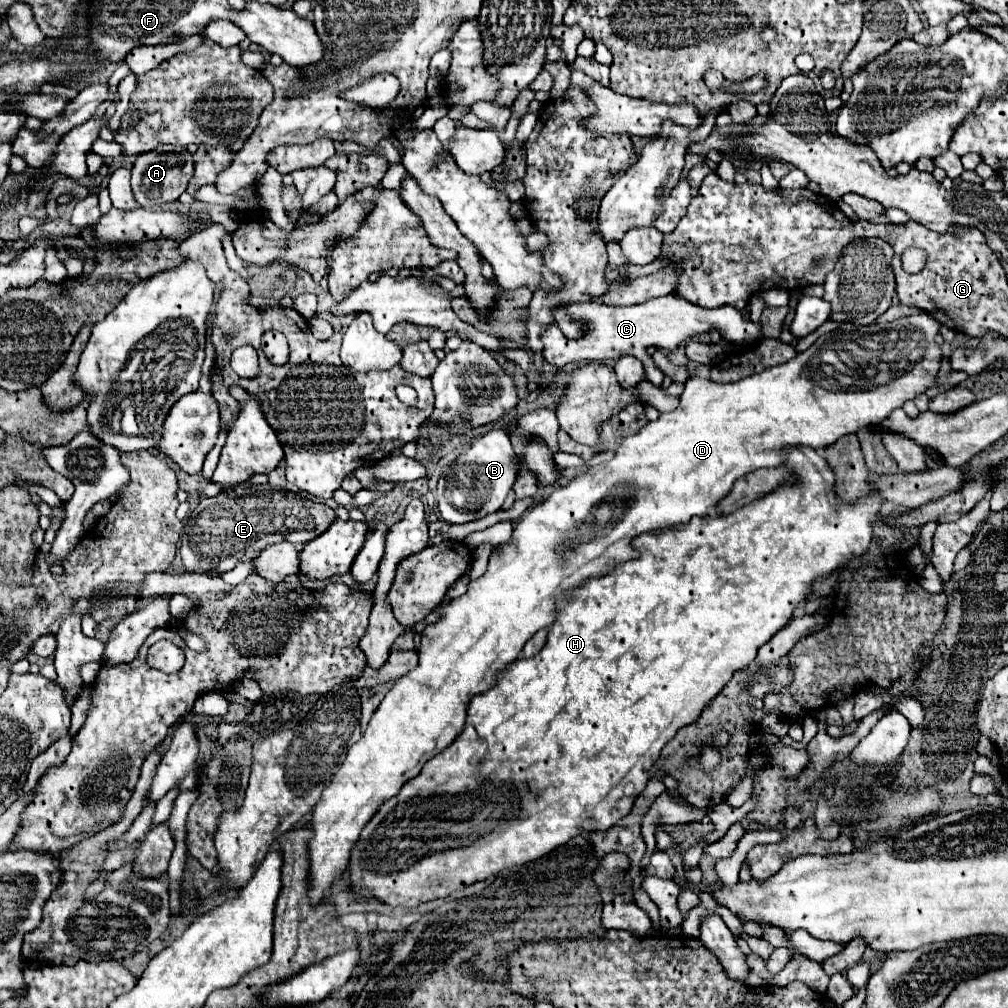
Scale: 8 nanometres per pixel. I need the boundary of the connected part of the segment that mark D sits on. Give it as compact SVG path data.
M918 313L918 315L910 315L910 317L902 317L898 321L892 321L892 323L884 323L884 325L868 325L868 327L858 327L858 325L842 325L838 329L834 329L832 333L824 333L816 339L816 343L796 355L794 359L790 359L788 363L784 365L776 365L776 367L768 367L766 371L758 373L758 375L750 375L746 379L740 379L736 383L714 383L710 379L700 379L700 377L690 377L686 381L686 387L684 387L684 393L680 397L680 405L670 411L670 413L662 413L656 421L650 421L642 431L638 431L636 435L632 437L624 437L618 445L618 453L616 457L610 461L610 463L600 463L596 467L590 467L584 475L578 475L576 479L572 479L566 487L558 487L554 489L554 493L540 505L536 505L534 509L526 511L520 521L516 523L514 527L514 533L512 537L494 547L492 555L490 555L490 561L488 561L488 569L482 577L470 581L470 589L466 595L458 597L458 599L452 599L440 613L440 619L432 625L428 625L424 629L424 635L422 635L422 643L418 647L418 665L408 671L404 677L400 677L394 687L386 693L386 697L382 699L380 707L376 709L376 713L372 715L364 735L360 737L358 743L354 743L350 749L348 749L348 755L346 755L346 761L340 765L338 773L334 775L332 783L324 789L322 793L322 799L318 801L310 821L312 821L312 833L314 837L310 839L308 847L310 847L310 877L312 877L312 889L310 889L310 899L314 903L318 903L322 897L326 897L332 881L336 877L340 877L346 867L348 867L348 859L350 859L350 851L354 847L354 843L358 841L360 837L360 831L362 827L370 821L370 817L378 811L378 807L394 797L400 787L410 781L412 777L416 777L422 769L422 765L432 759L434 755L438 755L442 749L446 749L462 731L464 731L464 723L466 723L466 709L470 705L470 699L478 693L486 693L498 679L498 673L502 673L510 663L514 663L514 659L520 657L526 641L540 629L546 629L550 627L556 619L556 601L560 597L566 597L566 593L570 593L572 589L576 587L582 587L584 581L588 579L594 579L594 577L602 577L606 573L610 573L616 565L624 563L624 561L632 561L638 557L638 551L632 547L632 539L642 535L642 533L648 533L648 531L660 531L660 529L668 529L668 527L674 527L674 525L682 525L682 523L688 523L694 515L708 515L712 513L712 509L718 505L718 501L722 501L722 497L726 497L726 493L730 493L734 481L742 475L746 475L751 471L760 468L770 468L778 467L782 465L784 457L780 457L782 449L784 447L796 447L796 445L806 445L806 447L812 447L812 449L824 449L828 445L834 445L840 437L844 435L850 435L850 433L858 433L862 427L870 427L870 425L880 425L896 407L902 407L906 401L914 399L916 395L924 393L926 389L934 387L936 385L936 377L938 377L938 371L940 371L940 365L942 365L942 349L940 345L936 345L934 337L938 335L938 329L940 329L940 323L934 321L932 315L928 313Z

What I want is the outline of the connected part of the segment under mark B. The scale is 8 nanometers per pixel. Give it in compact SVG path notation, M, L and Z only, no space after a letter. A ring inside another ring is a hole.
M490 431L488 435L474 439L470 447L468 457L450 463L438 481L438 511L446 523L468 523L498 511L518 477L518 459L504 431Z

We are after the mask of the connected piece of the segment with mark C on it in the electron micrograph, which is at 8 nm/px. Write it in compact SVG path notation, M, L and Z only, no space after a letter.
M674 293L658 297L658 299L650 299L640 305L630 305L630 307L612 307L612 305L602 305L602 303L572 303L566 307L566 311L570 315L574 315L576 319L586 321L590 325L590 329L578 341L570 341L570 339L562 337L562 331L558 329L556 323L552 327L548 327L542 335L546 363L562 369L568 363L612 361L622 355L634 355L643 363L648 380L656 387L661 387L664 374L646 352L646 348L650 345L654 345L658 349L674 351L680 345L680 341L684 341L692 335L708 333L712 329L716 329L730 343L756 341L762 337L760 323L746 319L734 307L724 305L722 309L702 309L700 305L694 305Z

